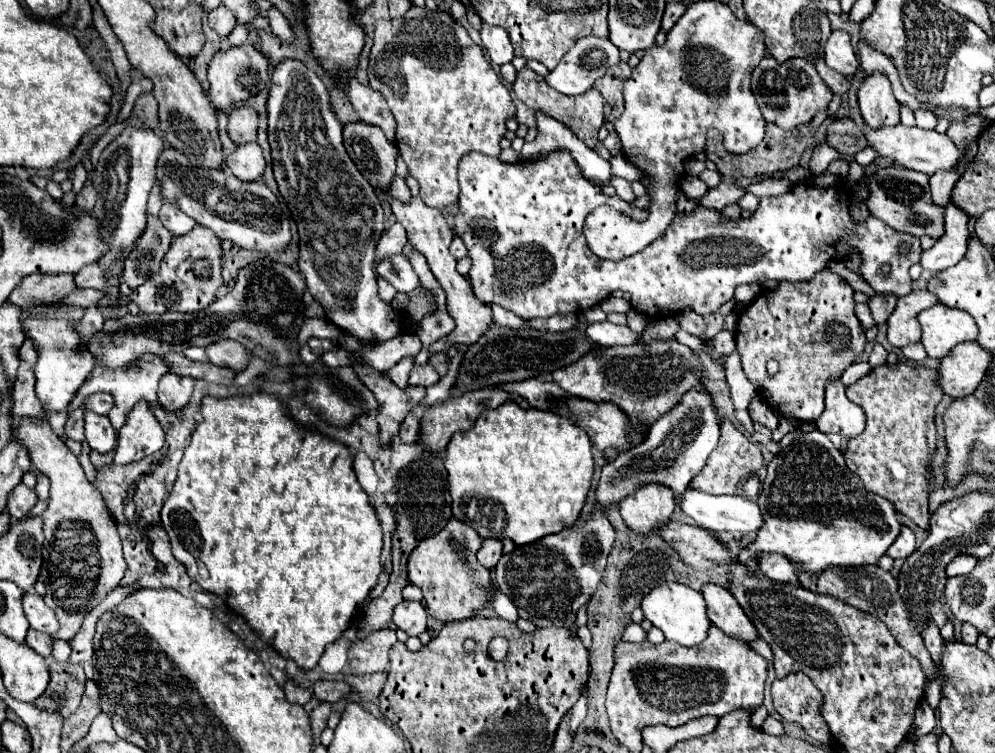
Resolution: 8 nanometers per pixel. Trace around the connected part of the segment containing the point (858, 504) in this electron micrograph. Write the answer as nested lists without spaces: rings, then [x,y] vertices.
[[[818,430],[796,438],[768,464],[758,504],[764,512],[764,528],[738,556],[752,570],[758,568],[758,552],[780,552],[810,574],[828,566],[876,564],[900,532],[896,508],[866,490],[860,478],[846,468],[842,452]]]

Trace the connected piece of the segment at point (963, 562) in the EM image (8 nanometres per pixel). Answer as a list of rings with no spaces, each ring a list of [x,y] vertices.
[[[956,556],[956,558],[948,564],[946,574],[948,574],[948,578],[952,578],[952,576],[964,576],[964,574],[970,574],[970,572],[974,570],[976,562],[978,562],[978,560],[976,560],[974,556]]]

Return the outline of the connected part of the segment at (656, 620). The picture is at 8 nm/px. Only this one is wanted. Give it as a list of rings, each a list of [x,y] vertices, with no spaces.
[[[662,582],[654,590],[642,596],[640,608],[644,612],[644,618],[650,620],[656,628],[660,628],[666,636],[666,640],[678,642],[682,646],[696,646],[704,640],[706,630],[710,626],[710,620],[706,616],[706,602],[700,592],[680,584],[680,582]]]

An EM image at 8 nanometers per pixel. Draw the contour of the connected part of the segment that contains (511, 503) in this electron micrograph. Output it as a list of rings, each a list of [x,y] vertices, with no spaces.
[[[506,402],[494,410],[482,412],[474,428],[456,432],[446,448],[444,466],[448,472],[452,514],[456,520],[474,528],[480,538],[510,538],[516,546],[562,532],[576,522],[590,490],[594,474],[590,448],[592,442],[584,430],[548,410],[524,410],[516,402]]]

